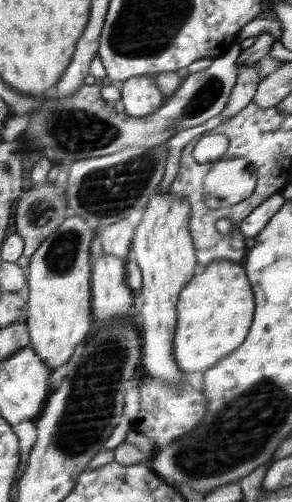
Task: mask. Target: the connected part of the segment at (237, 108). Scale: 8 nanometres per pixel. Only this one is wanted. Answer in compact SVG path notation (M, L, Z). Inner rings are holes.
M241 66L238 69L238 80L230 96L230 102L228 102L226 110L223 110L220 114L223 120L229 120L232 116L239 114L252 102L261 79L259 78L259 72L253 70L252 66Z

